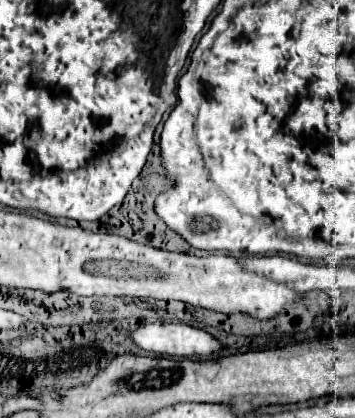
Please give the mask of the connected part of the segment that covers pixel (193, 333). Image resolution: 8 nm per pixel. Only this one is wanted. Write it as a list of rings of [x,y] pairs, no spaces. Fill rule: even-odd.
[[[148,323],[138,327],[132,339],[144,351],[172,357],[210,357],[222,349],[210,333],[184,323]]]

